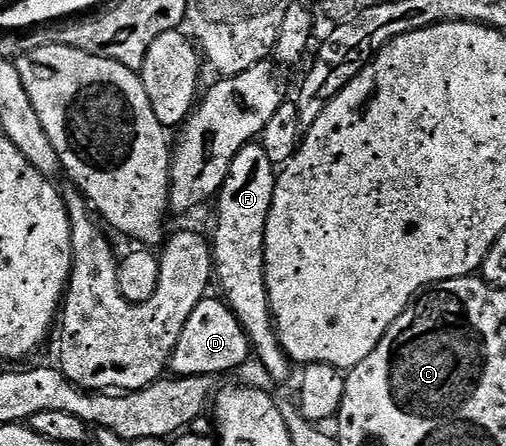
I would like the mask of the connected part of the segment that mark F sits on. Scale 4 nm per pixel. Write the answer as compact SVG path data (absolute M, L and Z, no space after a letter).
M263 144L247 145L232 160L228 177L218 194L220 218L216 221L216 241L214 237L214 273L218 285L220 281L221 287L228 292L227 303L246 331L255 360L260 360L261 367L274 380L284 381L291 375L294 365L276 332L264 270L264 244L277 176L277 166L273 165Z

